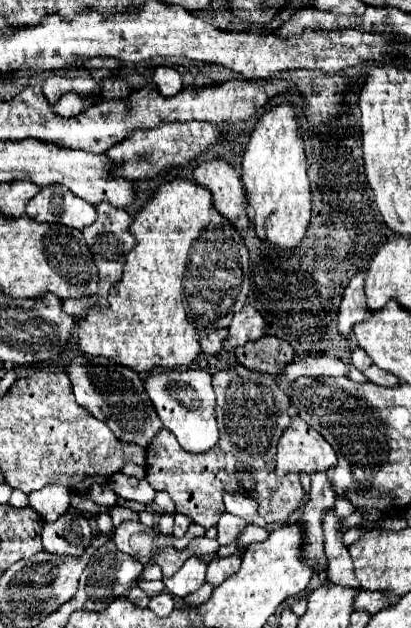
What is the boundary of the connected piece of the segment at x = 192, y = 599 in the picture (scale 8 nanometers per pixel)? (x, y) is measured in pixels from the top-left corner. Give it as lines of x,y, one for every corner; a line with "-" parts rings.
205,583
199,591
195,591
195,593
187,595
183,601
185,601
185,603
189,603
189,605
201,605
203,601
207,601
207,597
211,597
211,591
213,591
213,587
211,587
209,583

